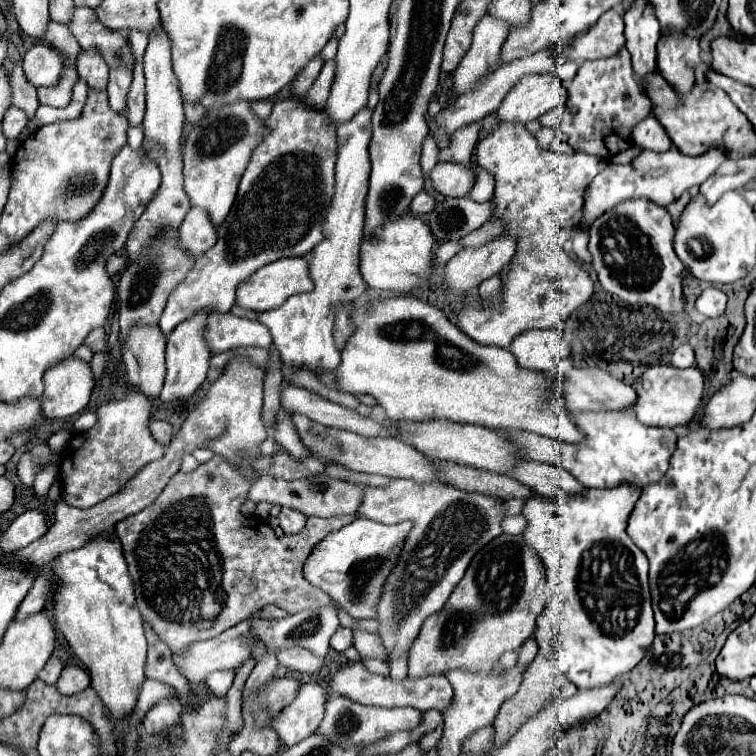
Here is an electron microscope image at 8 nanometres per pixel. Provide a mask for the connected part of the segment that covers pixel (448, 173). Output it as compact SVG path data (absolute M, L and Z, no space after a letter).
M437 163L429 177L445 197L465 197L475 185L475 171L463 163Z

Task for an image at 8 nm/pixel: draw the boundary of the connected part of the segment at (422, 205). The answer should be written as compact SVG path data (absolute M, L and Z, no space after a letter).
M427 191L417 193L411 201L411 213L413 215L425 215L425 213L433 211L433 207L435 207L435 199Z

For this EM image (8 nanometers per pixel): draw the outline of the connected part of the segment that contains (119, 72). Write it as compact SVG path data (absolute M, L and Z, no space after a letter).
M117 67L109 71L109 85L107 85L107 93L109 93L109 103L115 111L125 111L127 103L127 91L131 85L131 69L125 67Z

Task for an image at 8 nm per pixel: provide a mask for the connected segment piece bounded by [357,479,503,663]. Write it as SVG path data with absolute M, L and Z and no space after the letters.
M393 479L385 487L363 485L363 501L357 513L377 523L413 523L401 547L399 563L389 573L377 603L377 635L387 649L387 663L391 663L407 653L413 637L417 637L417 629L421 629L421 621L445 605L455 585L465 575L473 555L503 533L501 501L479 493L467 493L451 485L419 485L409 479Z

